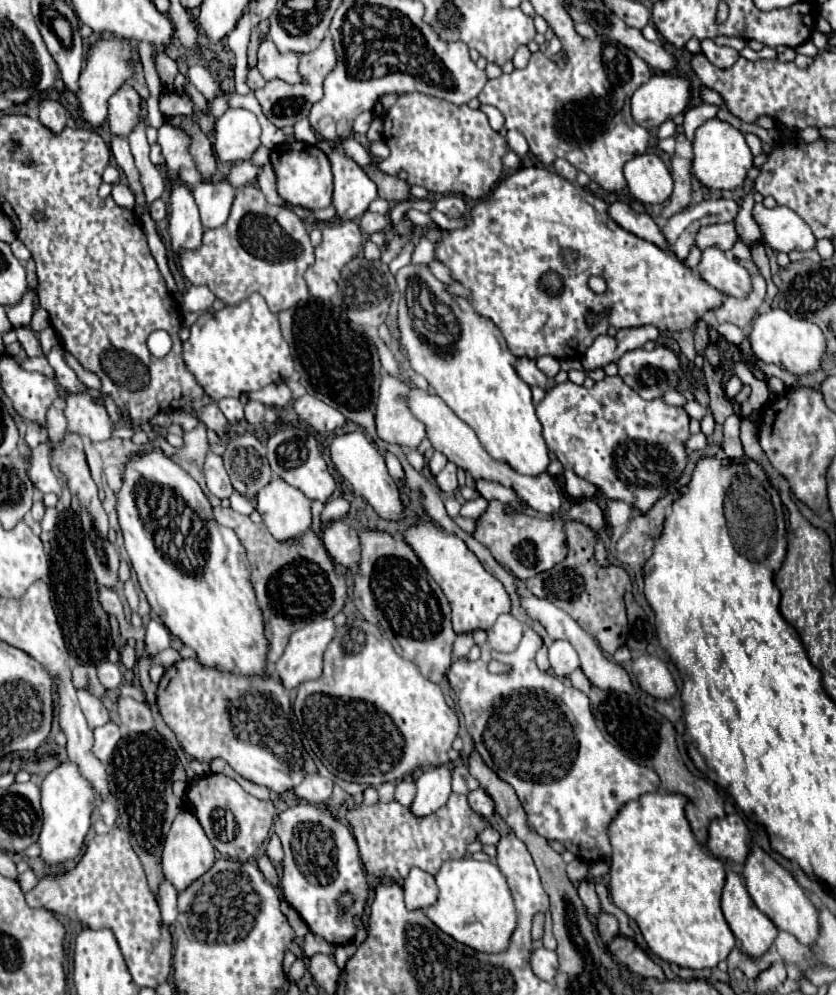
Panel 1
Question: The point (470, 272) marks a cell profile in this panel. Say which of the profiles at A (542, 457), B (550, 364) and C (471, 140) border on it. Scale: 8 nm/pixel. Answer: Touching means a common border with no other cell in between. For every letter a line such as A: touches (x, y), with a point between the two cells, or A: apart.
A: touches (494, 325)
B: touches (550, 355)
C: touches (491, 191)

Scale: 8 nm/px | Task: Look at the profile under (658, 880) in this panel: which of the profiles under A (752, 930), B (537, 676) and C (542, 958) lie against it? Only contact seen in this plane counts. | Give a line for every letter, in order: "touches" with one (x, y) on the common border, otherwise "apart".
A: touches (722, 910)
B: touches (616, 814)
C: apart

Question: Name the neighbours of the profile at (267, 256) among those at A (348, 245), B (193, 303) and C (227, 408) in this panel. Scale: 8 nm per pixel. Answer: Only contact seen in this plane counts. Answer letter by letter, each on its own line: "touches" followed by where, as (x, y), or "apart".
A: touches (306, 270)
B: touches (207, 286)
C: apart

